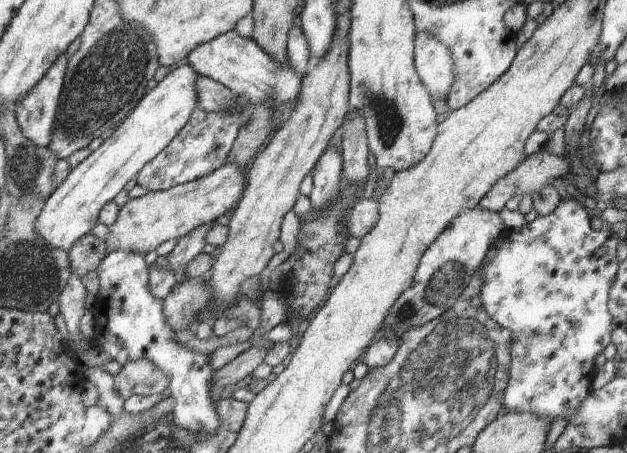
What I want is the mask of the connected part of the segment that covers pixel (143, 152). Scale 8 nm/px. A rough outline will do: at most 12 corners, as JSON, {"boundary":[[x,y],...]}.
{"boundary":[[185,64],[48,196],[36,231],[67,252],[187,124]]}

